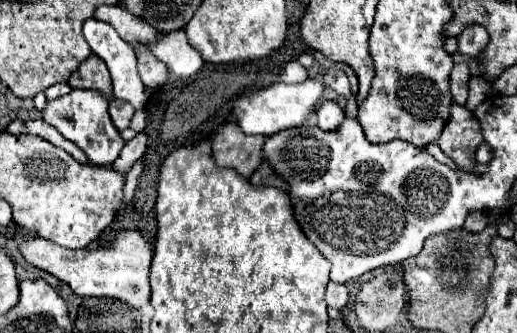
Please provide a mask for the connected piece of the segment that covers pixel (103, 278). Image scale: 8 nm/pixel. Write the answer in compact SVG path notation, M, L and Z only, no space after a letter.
M120 229L108 247L100 247L96 251L64 249L42 237L16 237L16 247L30 265L58 277L80 297L112 297L128 303L134 309L140 309L150 301L148 271L154 255L154 239L148 239L136 229Z

